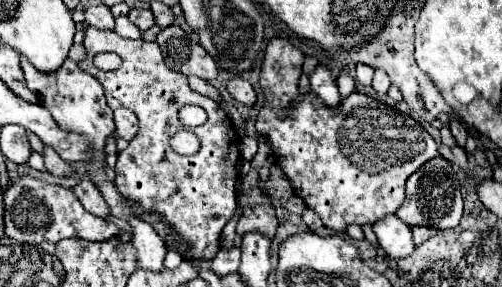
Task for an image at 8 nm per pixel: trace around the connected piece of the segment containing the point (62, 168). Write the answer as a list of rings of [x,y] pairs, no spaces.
[[[45,147],[43,159],[45,159],[47,171],[49,171],[51,175],[55,175],[55,177],[69,177],[69,175],[73,175],[73,171],[75,171],[67,161],[59,159],[59,155],[55,155],[55,151],[51,151],[51,147]]]

